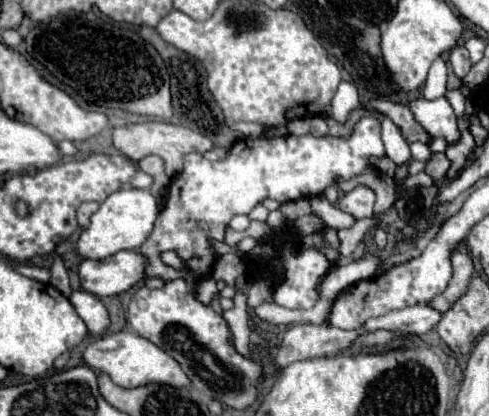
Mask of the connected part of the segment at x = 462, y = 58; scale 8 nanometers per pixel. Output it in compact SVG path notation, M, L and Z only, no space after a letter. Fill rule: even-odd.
M464 48L452 50L452 52L450 52L450 64L452 64L456 76L458 76L458 78L464 78L464 76L470 72L470 68L472 68L470 58L468 58L468 50L464 50Z

